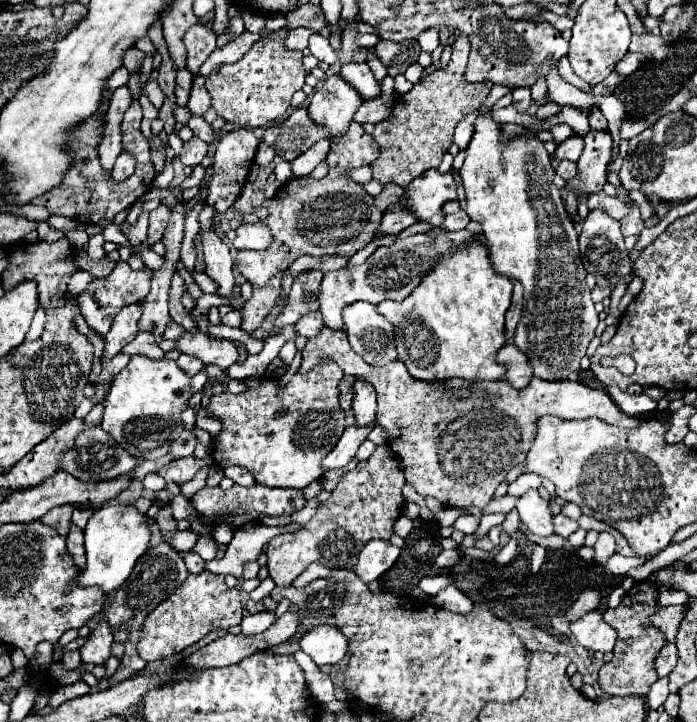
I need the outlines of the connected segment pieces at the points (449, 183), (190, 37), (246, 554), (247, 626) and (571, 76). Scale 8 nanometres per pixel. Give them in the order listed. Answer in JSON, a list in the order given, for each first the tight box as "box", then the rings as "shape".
[{"box":[396,170,456,228],"shape":[[[428,170],[406,186],[396,204],[400,210],[410,210],[418,222],[428,222],[430,226],[438,228],[444,222],[442,206],[448,200],[456,200],[456,184],[452,172],[438,174],[436,170]]]},{"box":[184,24,216,74],"shape":[[[196,24],[186,30],[184,34],[184,46],[188,52],[188,70],[198,74],[198,68],[204,64],[204,60],[210,56],[210,52],[216,48],[216,34],[212,28]]]},{"box":[206,522,286,578],"shape":[[[252,522],[235,531],[228,545],[224,558],[214,558],[206,562],[206,568],[216,574],[232,574],[242,578],[242,570],[246,562],[256,562],[260,550],[268,544],[268,540],[276,534],[286,532],[284,528],[268,528],[262,522]]]},{"box":[240,612,274,636],"shape":[[[260,612],[260,614],[254,614],[254,616],[244,616],[242,626],[240,626],[240,634],[244,634],[244,636],[260,634],[266,628],[270,628],[272,624],[274,624],[274,614],[272,612]]]},{"box":[558,56,592,93],"shape":[[[564,56],[560,59],[558,64],[558,72],[565,81],[576,86],[585,93],[588,93],[588,90],[592,88],[590,84],[584,82],[584,80],[575,75],[567,56]]]}]

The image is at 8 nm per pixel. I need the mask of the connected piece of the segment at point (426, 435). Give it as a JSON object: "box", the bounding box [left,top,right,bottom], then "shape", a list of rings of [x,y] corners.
{"box":[300,326,638,508],"shape":[[[324,326],[318,336],[310,338],[302,350],[302,366],[300,370],[312,370],[316,366],[316,356],[330,356],[338,366],[344,370],[344,374],[354,374],[354,378],[360,378],[364,382],[370,382],[378,394],[378,418],[376,424],[384,428],[388,434],[388,446],[394,452],[394,456],[404,464],[404,476],[406,482],[412,484],[412,488],[420,496],[434,496],[438,502],[442,502],[448,508],[462,508],[462,506],[486,506],[502,482],[502,478],[510,472],[512,466],[520,464],[524,460],[524,454],[528,452],[532,444],[532,434],[536,420],[540,416],[552,415],[564,420],[584,420],[590,416],[596,416],[608,424],[624,426],[624,428],[636,428],[638,418],[624,414],[616,402],[604,392],[604,390],[592,390],[580,382],[544,382],[540,378],[532,378],[530,384],[522,390],[512,388],[504,380],[416,380],[408,374],[406,366],[400,360],[394,360],[382,368],[370,366],[364,362],[348,344],[344,330],[332,330]]]}

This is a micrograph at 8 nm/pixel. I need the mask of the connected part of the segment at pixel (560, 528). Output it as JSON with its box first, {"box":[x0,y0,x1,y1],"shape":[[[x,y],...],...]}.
{"box":[554,514,578,538],"shape":[[[564,514],[554,516],[554,532],[560,534],[562,538],[568,538],[572,532],[578,530],[578,522],[572,518],[566,518]]]}

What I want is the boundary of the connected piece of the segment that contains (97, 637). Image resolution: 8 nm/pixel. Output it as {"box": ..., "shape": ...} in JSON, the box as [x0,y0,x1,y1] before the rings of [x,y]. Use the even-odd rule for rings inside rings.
{"box":[80,620,112,664],"shape":[[[102,620],[88,636],[86,644],[80,648],[82,662],[90,664],[104,664],[110,658],[110,646],[112,646],[112,628],[106,620]]]}

